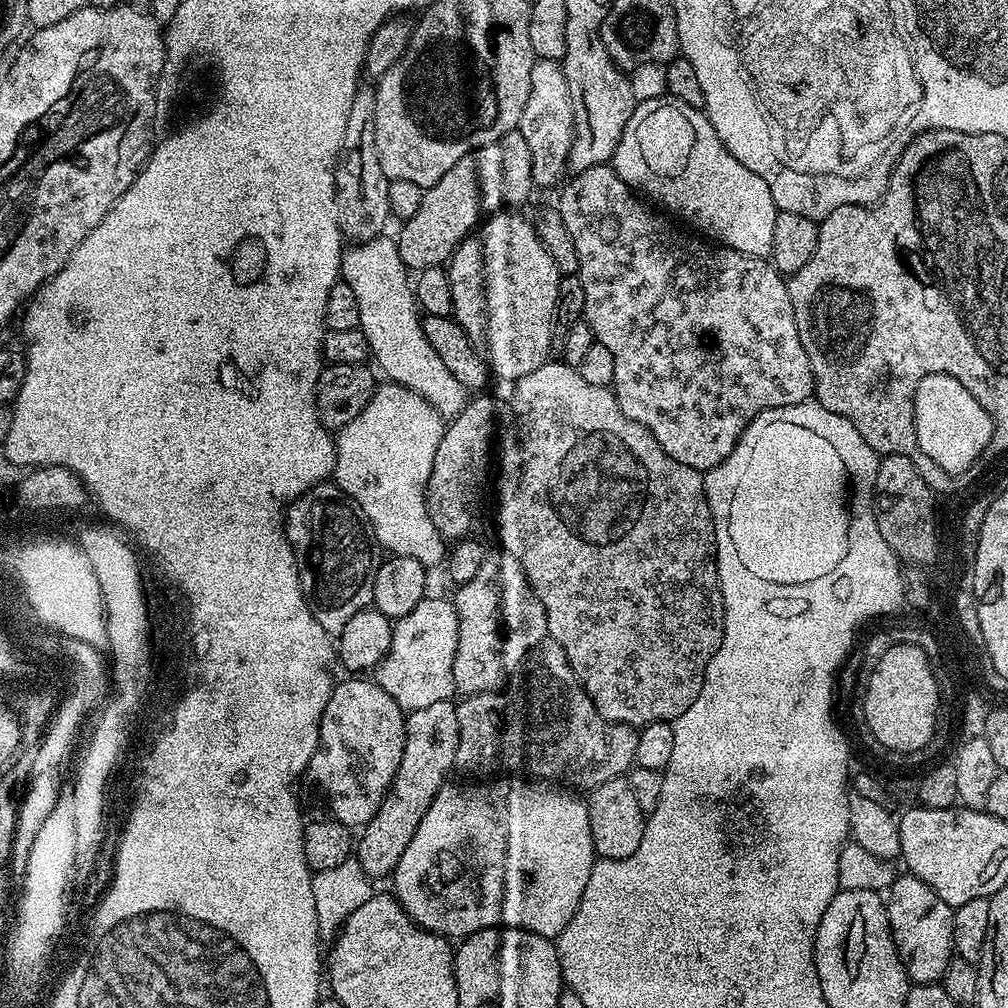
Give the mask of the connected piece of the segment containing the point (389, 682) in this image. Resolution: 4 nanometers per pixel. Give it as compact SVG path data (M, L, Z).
M425 598L410 610L410 614L399 617L392 626L392 641L390 650L380 659L374 669L374 679L405 713L422 710L426 706L434 706L434 702L452 700L457 695L454 682L454 654L458 646L458 618L456 606L451 599L431 600Z

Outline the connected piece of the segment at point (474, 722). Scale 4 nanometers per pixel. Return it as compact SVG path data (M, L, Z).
M545 638L538 646L534 646L502 690L468 694L461 700L464 701L456 704L456 768L468 775L465 777L527 774L573 790L591 790L602 782L623 777L636 763L637 729L631 724L615 724L598 714L594 702L588 697L588 691L580 685L576 671L570 666L566 650L562 650L562 646L558 646L554 639Z

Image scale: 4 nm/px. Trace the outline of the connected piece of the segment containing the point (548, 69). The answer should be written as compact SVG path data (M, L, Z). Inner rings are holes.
M533 59L530 98L526 98L526 110L522 110L518 131L522 138L526 138L526 146L530 149L533 185L537 189L555 189L565 179L574 138L574 106L570 102L570 86L566 86L566 74L561 61Z

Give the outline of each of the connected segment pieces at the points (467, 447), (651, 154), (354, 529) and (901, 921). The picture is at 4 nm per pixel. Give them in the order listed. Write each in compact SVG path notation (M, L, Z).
M480 394L477 400L469 399L457 416L451 417L450 423L442 434L442 442L438 442L438 454L434 454L434 466L428 479L428 513L434 526L445 541L455 542L469 535L468 527L472 524L472 503L479 494L479 484L489 479L488 451L492 448L492 419L496 416L496 404L490 397Z
M669 94L639 101L634 114L630 114L630 122L626 122L626 130L622 130L622 138L610 163L629 188L639 190L645 197L653 196L673 212L673 217L681 216L685 225L693 224L697 233L705 232L700 234L711 238L717 245L751 256L767 257L771 253L777 209L770 186L754 174L754 170L746 170L746 166L726 150L722 138L718 138L714 126L701 109Z
M321 482L313 491L299 497L298 502L287 509L283 521L284 536L296 559L300 589L310 606L310 614L318 618L318 626L322 626L328 636L339 638L342 626L346 626L346 622L350 622L350 618L358 610L372 604L372 587L378 567L378 545L370 522L364 511L357 506L356 500L347 496L335 482Z
M911 874L897 875L892 887L887 889L888 924L898 958L912 984L934 984L943 981L948 963L954 959L953 909L922 878Z

